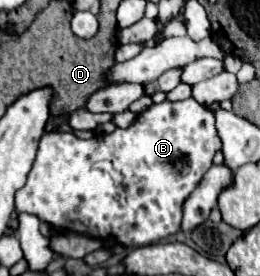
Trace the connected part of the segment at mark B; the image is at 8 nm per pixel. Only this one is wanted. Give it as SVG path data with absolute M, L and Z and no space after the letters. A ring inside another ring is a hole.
M192 97L176 103L164 101L160 105L152 105L142 111L128 129L116 129L110 135L80 139L74 133L46 133L40 139L38 155L32 171L28 173L26 185L16 193L16 211L32 213L58 229L68 229L104 241L114 239L126 247L150 245L174 235L180 229L182 203L198 185L202 175L212 167L212 159L220 149L222 141L218 139L214 113ZM98 161L110 161L122 175L122 181L110 185L90 185L92 169Z

